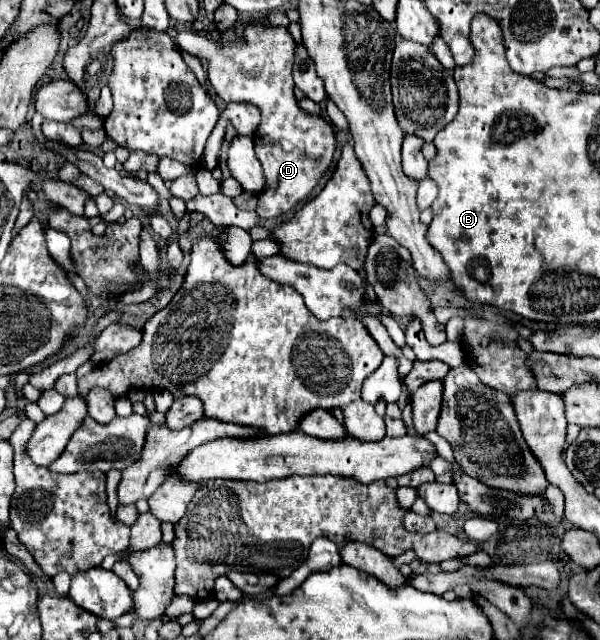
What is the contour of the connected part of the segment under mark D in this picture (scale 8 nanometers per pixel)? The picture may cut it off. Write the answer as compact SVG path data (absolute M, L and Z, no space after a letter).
M249 25L245 29L245 39L227 47L205 39L195 31L179 31L175 43L189 55L209 59L209 81L225 103L253 103L261 111L261 123L253 135L255 153L267 179L265 191L257 197L259 217L277 217L307 199L311 189L331 165L335 139L333 127L323 117L297 107L297 99L291 89L295 41L289 31L283 27Z

